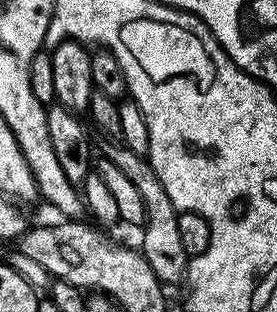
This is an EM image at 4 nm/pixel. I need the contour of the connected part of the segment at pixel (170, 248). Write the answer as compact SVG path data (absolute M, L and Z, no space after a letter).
M104 142L102 146L102 158L113 161L113 165L117 165L117 169L121 169L121 173L125 173L125 177L129 177L129 181L133 181L137 193L141 193L141 201L145 201L147 219L141 228L141 234L143 234L141 254L149 261L153 273L159 278L160 283L164 285L182 284L187 273L189 256L185 253L181 236L179 236L177 217L180 211L173 205L173 201L169 201L169 193L165 193L165 185L161 185L157 173L144 156L133 153L128 147L122 145Z

